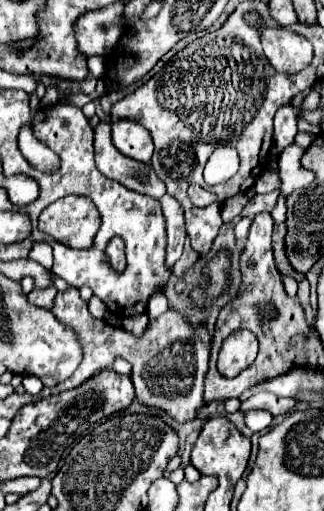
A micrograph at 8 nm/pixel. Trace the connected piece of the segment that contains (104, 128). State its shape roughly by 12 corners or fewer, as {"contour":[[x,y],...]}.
{"contour":[[110,124],[94,128],[96,166],[128,190],[160,198],[152,164],[116,150]]}

